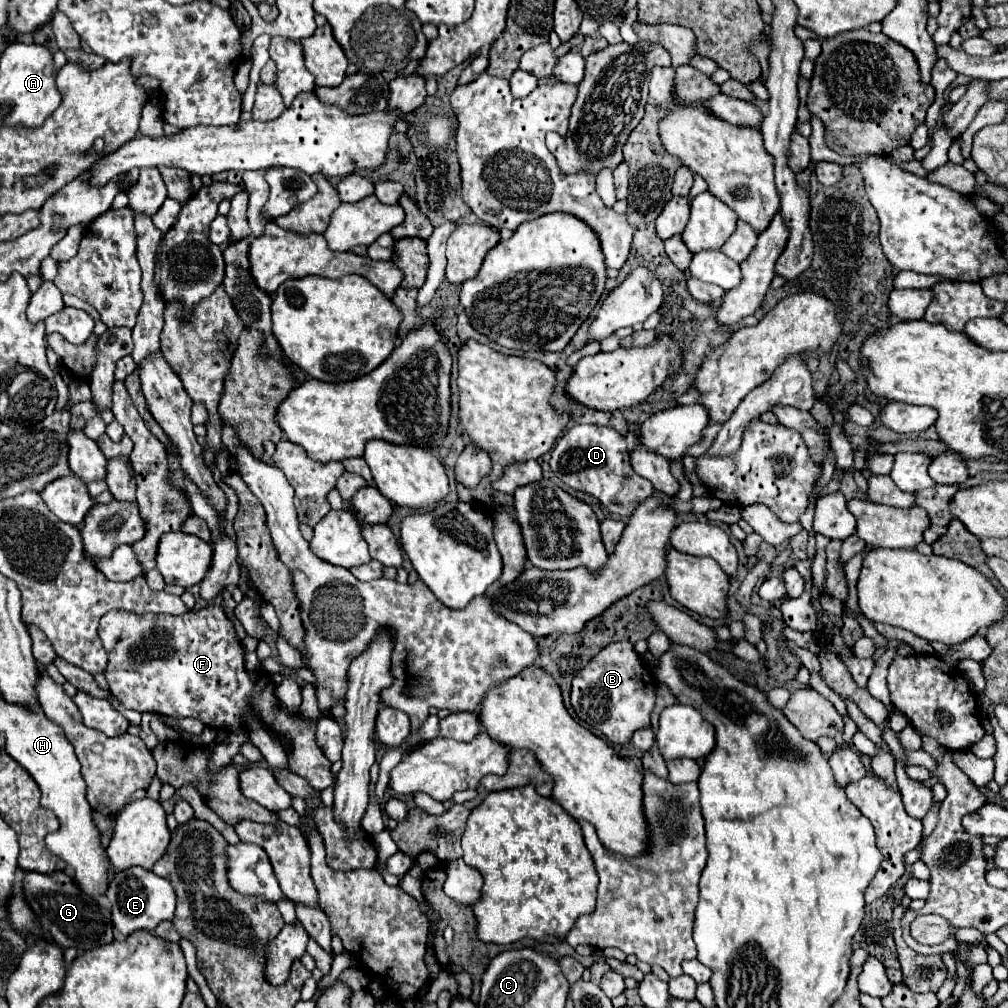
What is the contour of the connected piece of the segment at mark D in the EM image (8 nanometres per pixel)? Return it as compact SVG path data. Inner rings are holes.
M580 424L566 430L552 448L550 468L566 486L598 498L610 512L620 516L632 516L632 512L654 494L652 484L634 472L624 436L606 426Z

